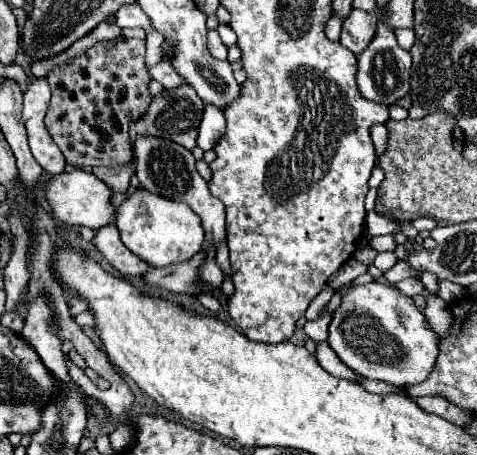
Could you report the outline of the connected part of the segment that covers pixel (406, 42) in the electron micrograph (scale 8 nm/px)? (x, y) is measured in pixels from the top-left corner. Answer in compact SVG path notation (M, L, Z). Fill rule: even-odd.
M395 29L395 37L397 37L399 47L403 47L403 49L409 49L413 45L413 41L415 41L413 29Z

